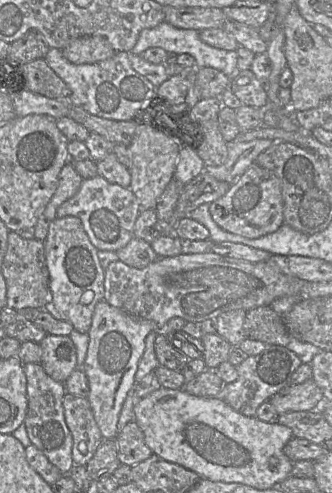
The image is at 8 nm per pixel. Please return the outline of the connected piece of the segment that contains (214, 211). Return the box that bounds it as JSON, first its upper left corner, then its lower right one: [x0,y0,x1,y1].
[209,163,284,239]

